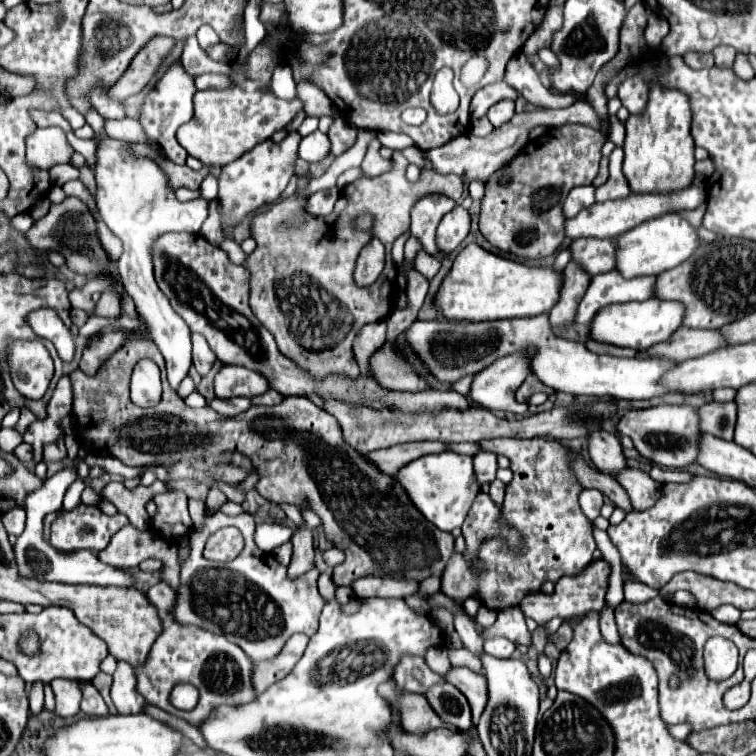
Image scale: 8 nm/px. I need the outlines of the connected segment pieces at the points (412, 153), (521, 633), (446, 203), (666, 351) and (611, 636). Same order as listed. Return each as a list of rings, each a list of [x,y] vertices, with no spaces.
[[[415,146],[402,150],[402,154],[411,164],[415,164],[421,170],[425,167],[424,153]]]
[[[511,606],[511,610],[501,610],[497,622],[491,628],[487,628],[487,640],[499,636],[531,648],[531,632],[523,622],[523,612],[519,610],[519,606]]]
[[[443,196],[419,198],[419,202],[411,208],[411,234],[419,238],[427,254],[439,256],[439,250],[435,244],[435,228],[441,222],[441,218],[453,208],[455,208],[455,202]]]
[[[679,328],[667,342],[661,342],[659,346],[645,350],[645,354],[655,358],[675,358],[675,362],[683,362],[723,346],[725,338],[719,334],[719,330]]]
[[[605,602],[605,606],[601,608],[601,634],[607,642],[611,644],[619,644],[619,632],[615,626],[615,618],[613,618],[613,608]]]

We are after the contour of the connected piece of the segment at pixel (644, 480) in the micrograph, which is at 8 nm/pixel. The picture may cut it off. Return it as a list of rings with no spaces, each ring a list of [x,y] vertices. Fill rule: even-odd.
[[[639,468],[619,470],[619,478],[615,480],[623,486],[623,490],[627,490],[631,506],[635,506],[635,510],[639,512],[651,508],[661,496],[661,486],[647,472]]]

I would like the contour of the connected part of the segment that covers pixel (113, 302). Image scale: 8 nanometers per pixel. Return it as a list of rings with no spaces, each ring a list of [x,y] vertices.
[[[103,292],[103,296],[99,298],[97,306],[87,312],[89,316],[105,316],[105,318],[115,318],[115,314],[121,312],[121,306],[119,306],[119,300],[113,292]]]

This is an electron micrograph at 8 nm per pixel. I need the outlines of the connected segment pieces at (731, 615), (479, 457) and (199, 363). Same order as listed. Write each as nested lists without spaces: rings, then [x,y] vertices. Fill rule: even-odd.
[[[729,604],[719,606],[719,608],[715,608],[711,612],[711,616],[715,616],[719,622],[731,622],[731,624],[737,624],[739,622],[739,614],[741,612],[735,606],[729,606]]]
[[[479,452],[473,456],[473,470],[477,476],[479,486],[493,482],[495,480],[495,472],[497,472],[497,460],[495,454],[491,452]]]
[[[193,332],[191,342],[193,342],[193,366],[197,368],[199,374],[207,374],[215,362],[215,354],[201,334]]]

